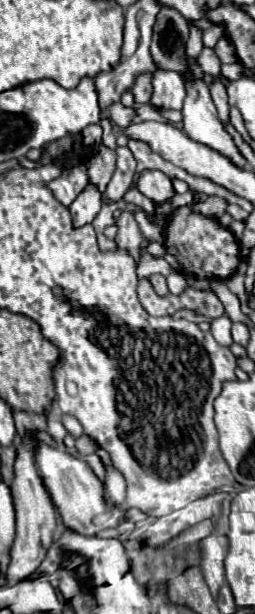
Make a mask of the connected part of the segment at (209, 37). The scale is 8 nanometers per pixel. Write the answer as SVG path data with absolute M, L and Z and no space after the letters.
M213 25L211 29L207 29L207 31L203 33L203 43L205 43L207 47L215 47L217 41L219 41L223 35L225 35L225 29L223 29L221 25Z

